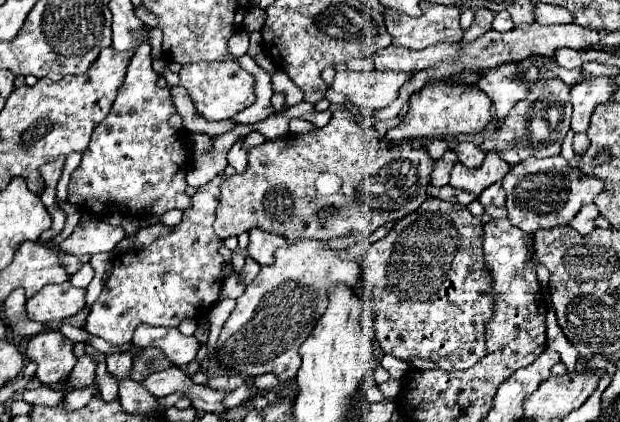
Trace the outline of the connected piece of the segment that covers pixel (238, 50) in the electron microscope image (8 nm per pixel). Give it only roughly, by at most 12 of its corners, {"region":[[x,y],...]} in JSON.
{"region":[[239,29],[229,39],[229,53],[245,55],[249,33]]}

